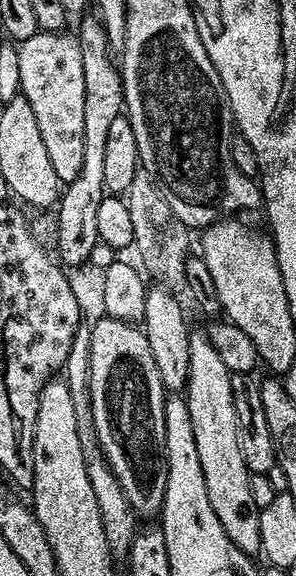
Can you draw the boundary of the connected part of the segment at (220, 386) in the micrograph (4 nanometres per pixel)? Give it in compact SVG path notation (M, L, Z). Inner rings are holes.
M206 332L191 333L188 356L188 380L184 397L188 416L192 420L192 432L196 436L196 452L200 456L204 488L208 488L212 512L216 512L224 532L228 532L228 540L232 540L240 552L257 555L260 551L260 507L252 496L250 469L248 464L244 464L244 456L240 452L231 372L212 346L212 340Z

